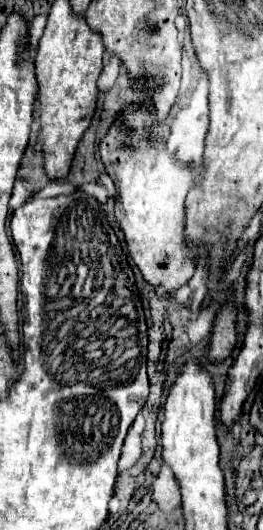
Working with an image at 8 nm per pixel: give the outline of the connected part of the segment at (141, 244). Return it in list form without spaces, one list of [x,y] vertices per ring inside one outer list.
[[[149,104],[127,106],[115,120],[107,136],[99,144],[107,174],[115,182],[115,218],[125,236],[127,250],[141,270],[147,284],[163,288],[165,294],[177,292],[185,286],[195,264],[185,250],[183,228],[185,228],[185,196],[193,188],[195,170],[183,168],[165,148],[163,142],[155,140],[151,132],[155,118]]]

